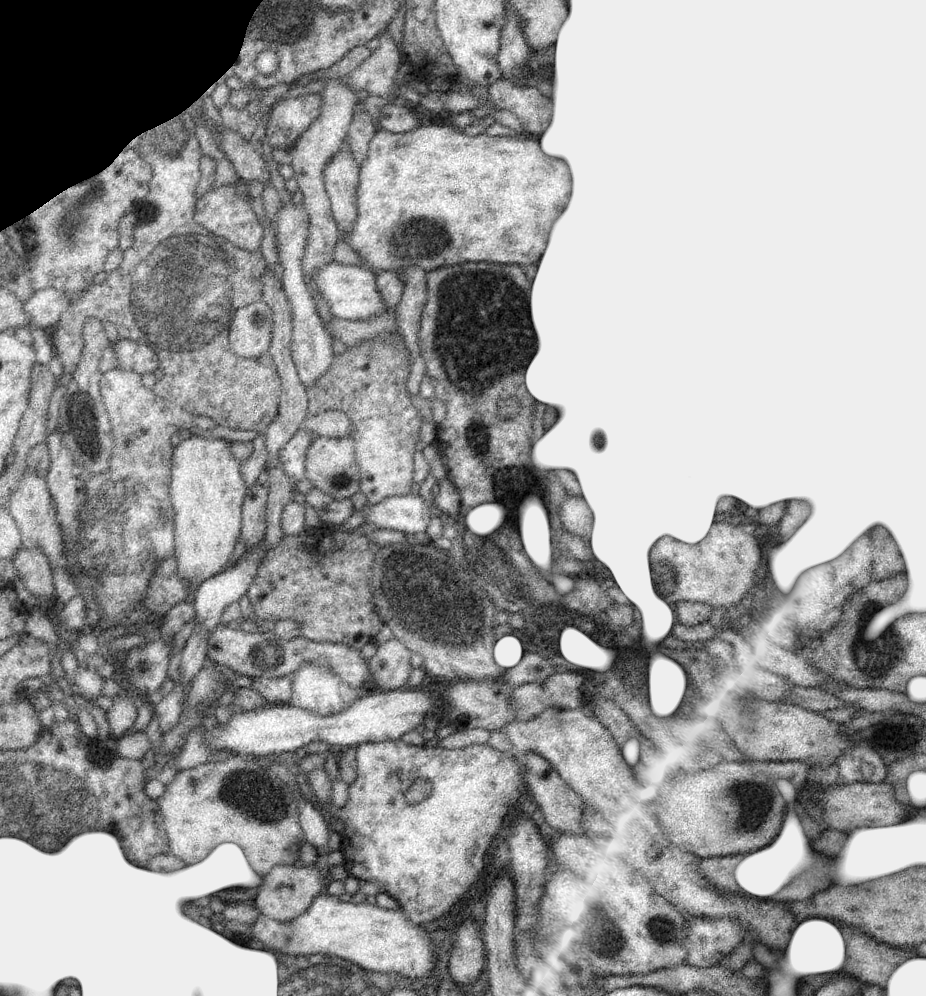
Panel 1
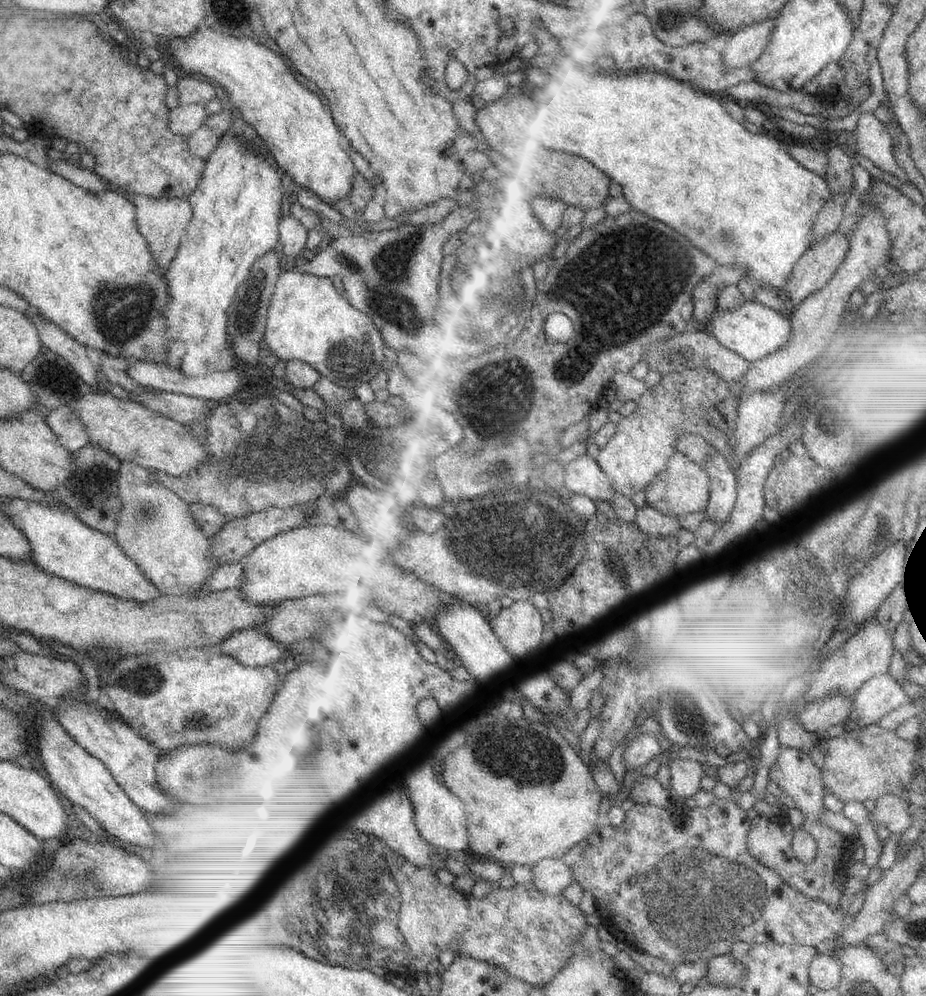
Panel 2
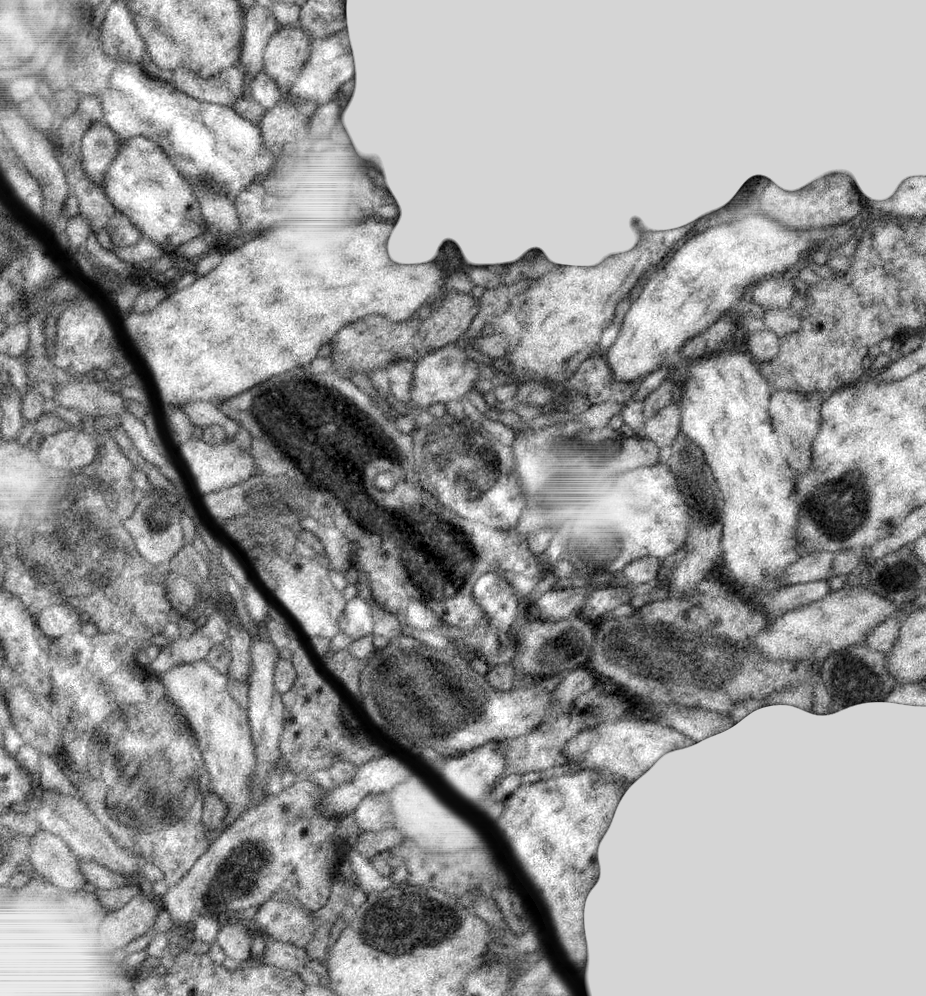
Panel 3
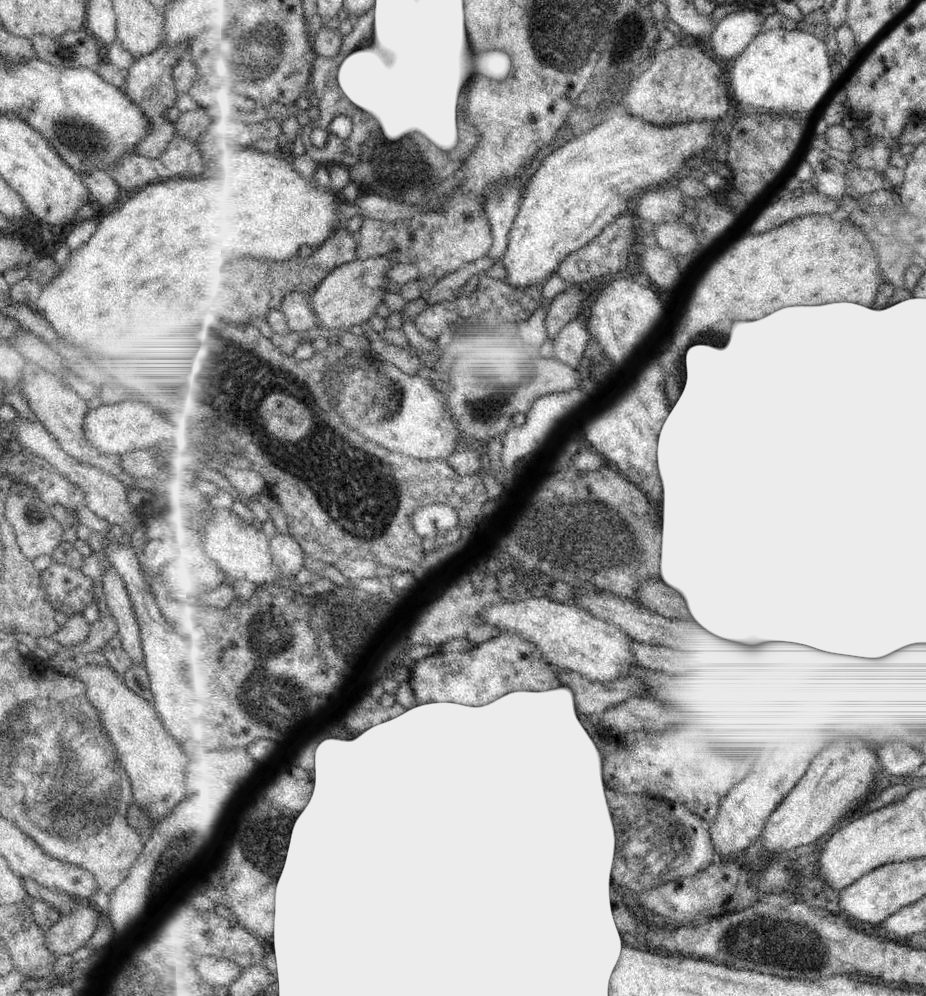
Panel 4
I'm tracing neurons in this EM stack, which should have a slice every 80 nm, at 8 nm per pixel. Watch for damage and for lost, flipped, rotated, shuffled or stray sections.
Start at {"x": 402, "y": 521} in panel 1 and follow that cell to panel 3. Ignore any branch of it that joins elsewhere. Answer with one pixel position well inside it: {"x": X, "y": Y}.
{"x": 357, "y": 622}

